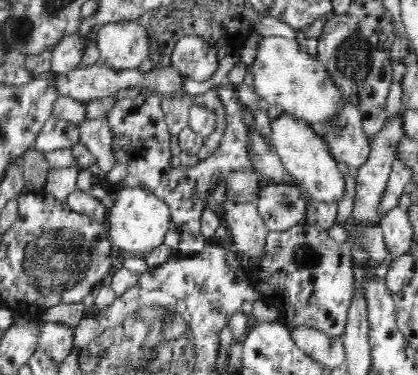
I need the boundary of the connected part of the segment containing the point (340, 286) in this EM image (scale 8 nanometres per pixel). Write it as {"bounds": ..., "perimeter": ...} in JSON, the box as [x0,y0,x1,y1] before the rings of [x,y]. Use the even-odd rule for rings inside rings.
{"bounds":[243,222,357,338],"perimeter":[[[302,222],[289,229],[267,231],[260,254],[245,258],[247,265],[243,269],[244,277],[254,285],[263,301],[278,309],[281,314],[280,320],[289,329],[307,328],[321,331],[331,338],[343,338],[357,283],[349,241],[335,241],[324,229]]]}

